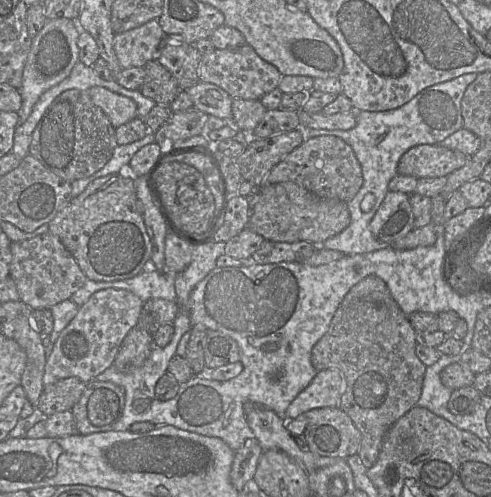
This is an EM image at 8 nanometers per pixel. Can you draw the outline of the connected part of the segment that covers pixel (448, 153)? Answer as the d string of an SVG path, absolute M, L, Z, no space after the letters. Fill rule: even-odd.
M420 144L401 156L397 172L417 179L448 176L464 166L468 159L466 154L441 144Z

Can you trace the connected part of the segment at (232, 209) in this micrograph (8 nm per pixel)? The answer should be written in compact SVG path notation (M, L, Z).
M235 196L230 198L224 220L214 242L227 242L248 227L251 212L251 200Z

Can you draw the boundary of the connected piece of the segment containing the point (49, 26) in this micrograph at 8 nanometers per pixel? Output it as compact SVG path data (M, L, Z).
M59 18L47 20L40 32L32 39L30 52L24 67L22 85L19 89L22 106L17 112L19 123L31 114L34 105L48 89L67 78L74 65L79 61L77 40L80 28L75 20Z

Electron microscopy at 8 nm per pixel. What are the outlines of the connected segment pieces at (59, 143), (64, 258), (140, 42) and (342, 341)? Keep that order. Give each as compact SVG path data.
M66 90L52 102L35 128L29 153L60 178L74 182L90 177L109 162L118 146L115 129L105 112L92 101L88 90Z
M50 232L32 239L11 242L11 253L10 274L16 284L20 301L31 310L50 309L64 300L70 300L88 280L73 255Z
M152 19L137 28L115 34L114 51L122 69L144 67L147 62L156 59L159 49L164 42L165 34L158 19Z
M369 275L350 289L335 312L324 336L314 345L311 363L317 371L338 369L345 375L345 388L338 407L352 420L361 433L357 455L366 468L377 461L383 439L389 428L417 406L422 393L426 366L416 355L416 330L391 296L386 283Z

